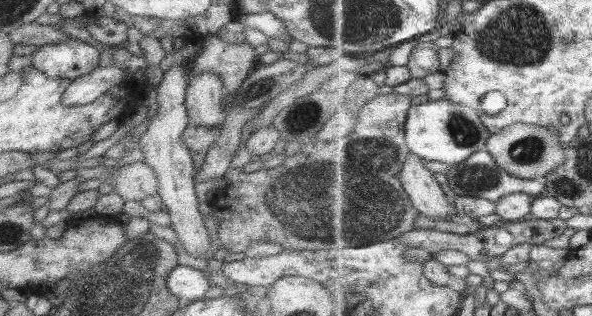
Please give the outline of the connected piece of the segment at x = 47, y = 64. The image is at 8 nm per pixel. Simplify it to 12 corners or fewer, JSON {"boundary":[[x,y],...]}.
{"boundary":[[71,38],[41,44],[32,65],[75,80],[99,66],[94,46]]}

